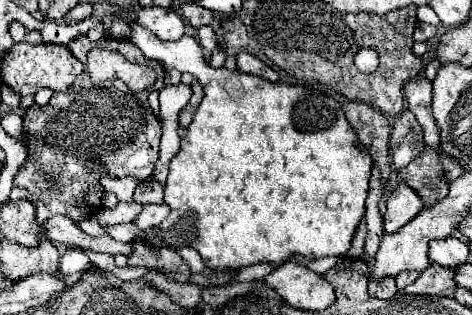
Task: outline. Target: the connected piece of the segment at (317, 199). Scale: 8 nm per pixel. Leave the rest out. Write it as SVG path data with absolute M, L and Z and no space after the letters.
M132 25L130 41L146 55L146 59L156 59L162 65L172 65L182 73L188 71L204 87L204 99L202 99L200 107L196 109L194 119L188 127L186 135L180 141L180 151L170 161L170 173L168 173L168 181L164 187L164 201L170 205L170 215L160 223L164 243L168 243L172 247L192 247L202 255L204 265L208 269L220 269L220 271L228 269L228 267L240 269L246 265L254 265L258 261L268 261L268 263L280 265L282 261L286 261L294 253L310 257L310 259L318 259L318 257L326 257L326 255L344 255L350 249L352 237L354 237L354 233L356 233L356 229L358 229L358 225L366 213L364 201L368 195L368 179L370 179L372 159L370 159L370 153L366 151L366 147L360 145L354 127L350 125L350 121L346 119L346 115L342 111L342 103L334 95L320 91L320 89L314 89L310 85L264 81L264 77L248 75L248 73L242 73L238 69L236 71L228 71L226 67L216 69L216 67L206 63L200 43L190 35L184 35L178 41L158 41L158 37L154 37L152 33L146 33L146 29L138 29L138 25Z

